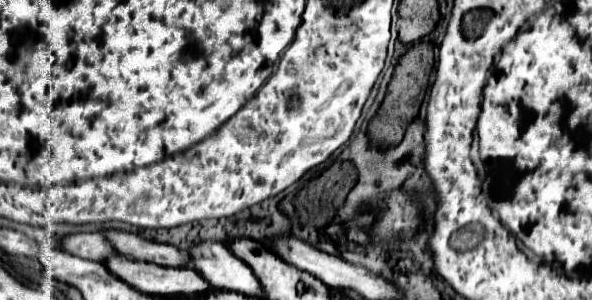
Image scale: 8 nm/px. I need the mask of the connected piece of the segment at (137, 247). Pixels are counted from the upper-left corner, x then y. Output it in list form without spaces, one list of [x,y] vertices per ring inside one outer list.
[[[110,230],[104,236],[108,236],[110,242],[114,242],[114,248],[120,250],[122,256],[132,260],[152,262],[158,266],[174,266],[174,268],[188,266],[190,262],[188,250],[178,250],[176,246],[170,246],[170,244],[144,240],[142,236],[120,232],[120,230]]]

